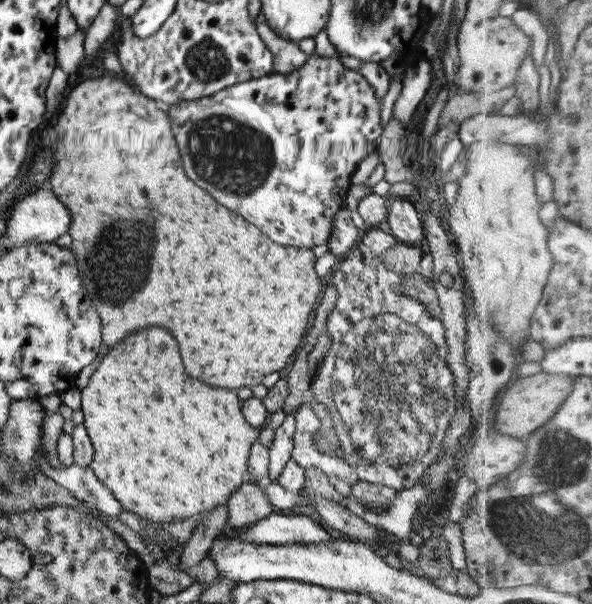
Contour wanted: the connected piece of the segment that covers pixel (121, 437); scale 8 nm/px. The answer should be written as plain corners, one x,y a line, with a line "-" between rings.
144,328
144,332
134,332
132,336
126,336
124,340
114,344
108,349
106,356
98,363
86,386
79,390
79,393
79,408
83,414
82,426
85,428
93,448
89,467
94,476
110,490
122,509
144,518
148,523
180,522
186,518
192,518
200,512
226,506
229,496
245,480
250,445
256,440
259,427
254,428
244,420
240,410
240,400
236,398
236,394
232,390
214,390
214,388
208,388
206,384
200,384
198,380
184,376
176,342
172,336
168,336
168,332
164,332
164,328

